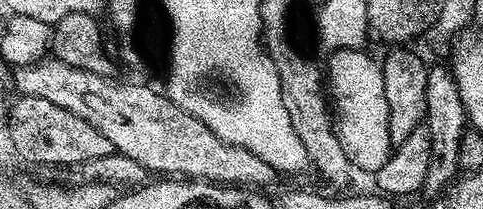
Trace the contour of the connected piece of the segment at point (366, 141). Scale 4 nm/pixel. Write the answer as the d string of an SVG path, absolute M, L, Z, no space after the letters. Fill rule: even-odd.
M340 48L331 50L324 65L324 86L329 102L333 129L349 162L369 173L375 173L388 158L392 144L389 139L389 104L386 103L382 67L366 55L365 50Z

